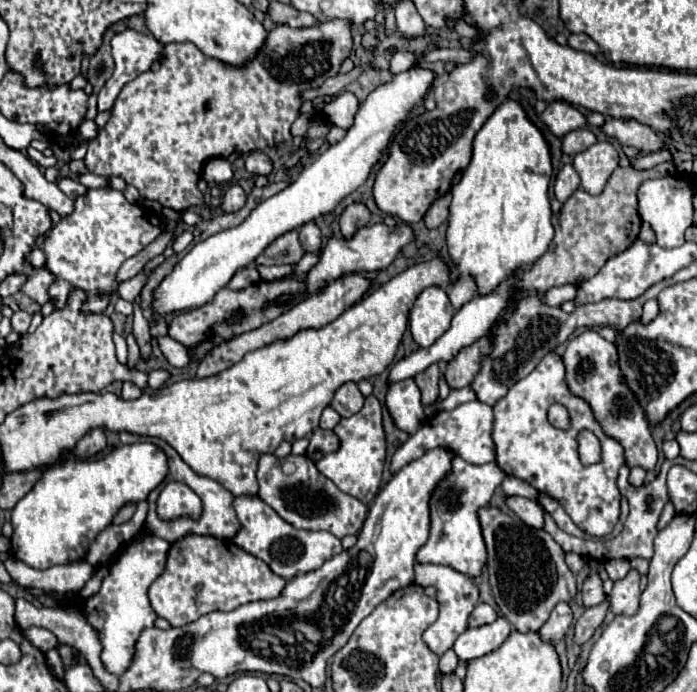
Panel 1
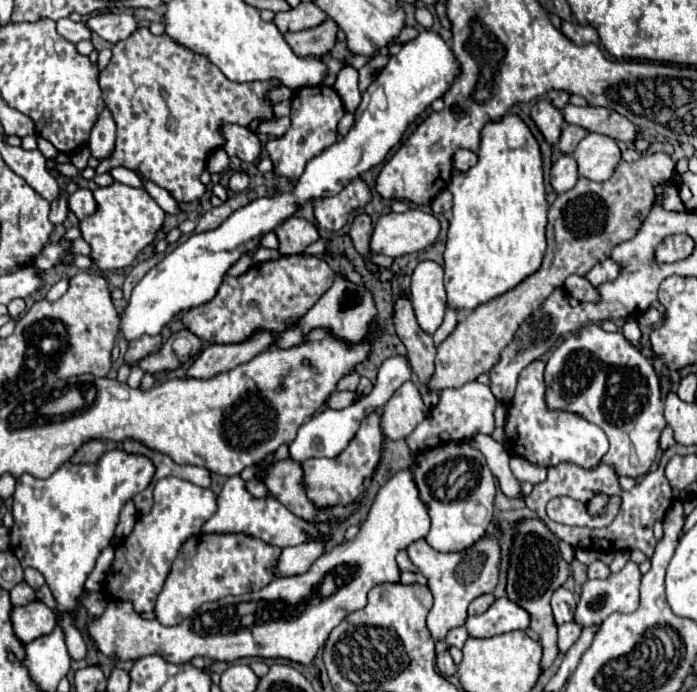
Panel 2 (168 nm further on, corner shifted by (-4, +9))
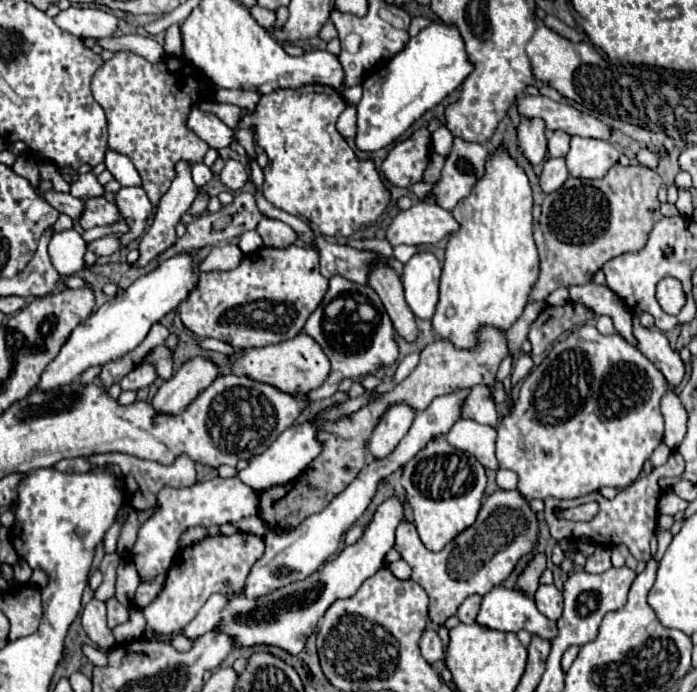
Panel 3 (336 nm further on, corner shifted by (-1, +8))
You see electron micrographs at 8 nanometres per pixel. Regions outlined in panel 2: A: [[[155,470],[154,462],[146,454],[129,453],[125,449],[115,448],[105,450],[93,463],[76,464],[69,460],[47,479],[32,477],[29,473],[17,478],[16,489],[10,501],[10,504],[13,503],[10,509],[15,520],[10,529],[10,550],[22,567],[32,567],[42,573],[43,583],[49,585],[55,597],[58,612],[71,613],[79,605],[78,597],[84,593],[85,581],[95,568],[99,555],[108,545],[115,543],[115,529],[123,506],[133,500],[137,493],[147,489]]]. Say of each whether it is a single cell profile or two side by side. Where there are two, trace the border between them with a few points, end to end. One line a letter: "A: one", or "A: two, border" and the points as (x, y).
A: one

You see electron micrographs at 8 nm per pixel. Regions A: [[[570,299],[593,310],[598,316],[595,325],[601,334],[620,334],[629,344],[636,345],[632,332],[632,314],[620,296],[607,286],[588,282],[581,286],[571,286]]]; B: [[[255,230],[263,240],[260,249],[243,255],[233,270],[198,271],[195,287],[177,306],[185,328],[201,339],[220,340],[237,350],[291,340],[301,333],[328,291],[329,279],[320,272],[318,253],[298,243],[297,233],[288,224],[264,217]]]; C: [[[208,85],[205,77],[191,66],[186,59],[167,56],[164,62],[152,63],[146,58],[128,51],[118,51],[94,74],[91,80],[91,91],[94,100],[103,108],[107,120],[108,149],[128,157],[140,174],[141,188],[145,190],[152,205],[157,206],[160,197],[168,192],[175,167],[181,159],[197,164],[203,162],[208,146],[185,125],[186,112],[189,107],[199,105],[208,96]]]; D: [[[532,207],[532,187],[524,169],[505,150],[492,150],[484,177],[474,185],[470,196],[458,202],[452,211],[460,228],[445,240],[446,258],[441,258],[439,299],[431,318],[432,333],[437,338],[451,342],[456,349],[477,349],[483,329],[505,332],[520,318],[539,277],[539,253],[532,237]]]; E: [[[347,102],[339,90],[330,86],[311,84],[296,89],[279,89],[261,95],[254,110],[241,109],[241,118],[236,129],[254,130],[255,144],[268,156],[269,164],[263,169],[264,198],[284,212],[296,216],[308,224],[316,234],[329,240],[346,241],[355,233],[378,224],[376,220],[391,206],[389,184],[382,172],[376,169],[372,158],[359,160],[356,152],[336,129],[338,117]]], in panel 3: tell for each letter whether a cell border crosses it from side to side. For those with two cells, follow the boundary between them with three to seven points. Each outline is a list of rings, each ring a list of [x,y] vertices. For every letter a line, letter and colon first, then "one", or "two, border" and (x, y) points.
A: two, border (598, 316), (601, 314), (607, 315), (612, 320), (617, 332)
B: two, border (297, 243), (294, 242), (283, 247), (263, 245)
C: one
D: one
E: one

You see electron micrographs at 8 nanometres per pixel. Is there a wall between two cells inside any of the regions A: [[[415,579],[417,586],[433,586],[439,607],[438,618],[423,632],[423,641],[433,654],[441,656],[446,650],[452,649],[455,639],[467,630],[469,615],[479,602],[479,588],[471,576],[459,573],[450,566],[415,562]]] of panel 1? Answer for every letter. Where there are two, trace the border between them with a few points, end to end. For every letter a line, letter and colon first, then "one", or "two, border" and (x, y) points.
A: one

